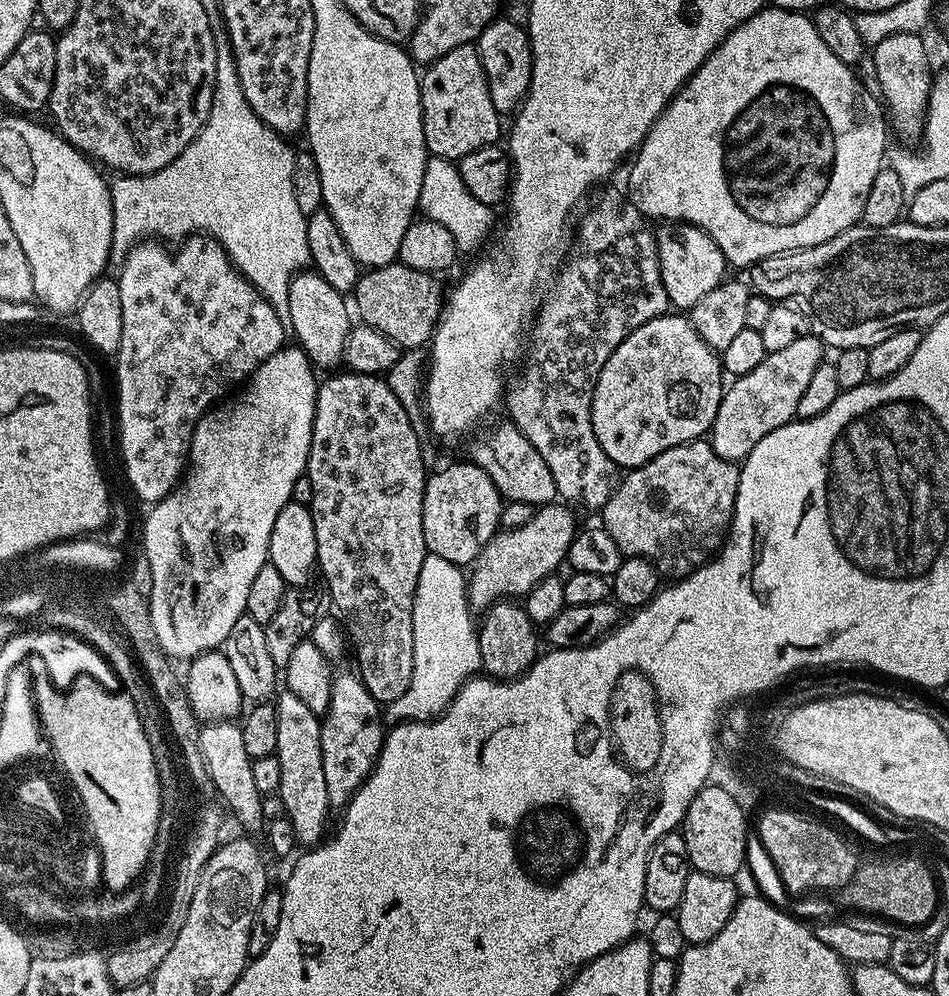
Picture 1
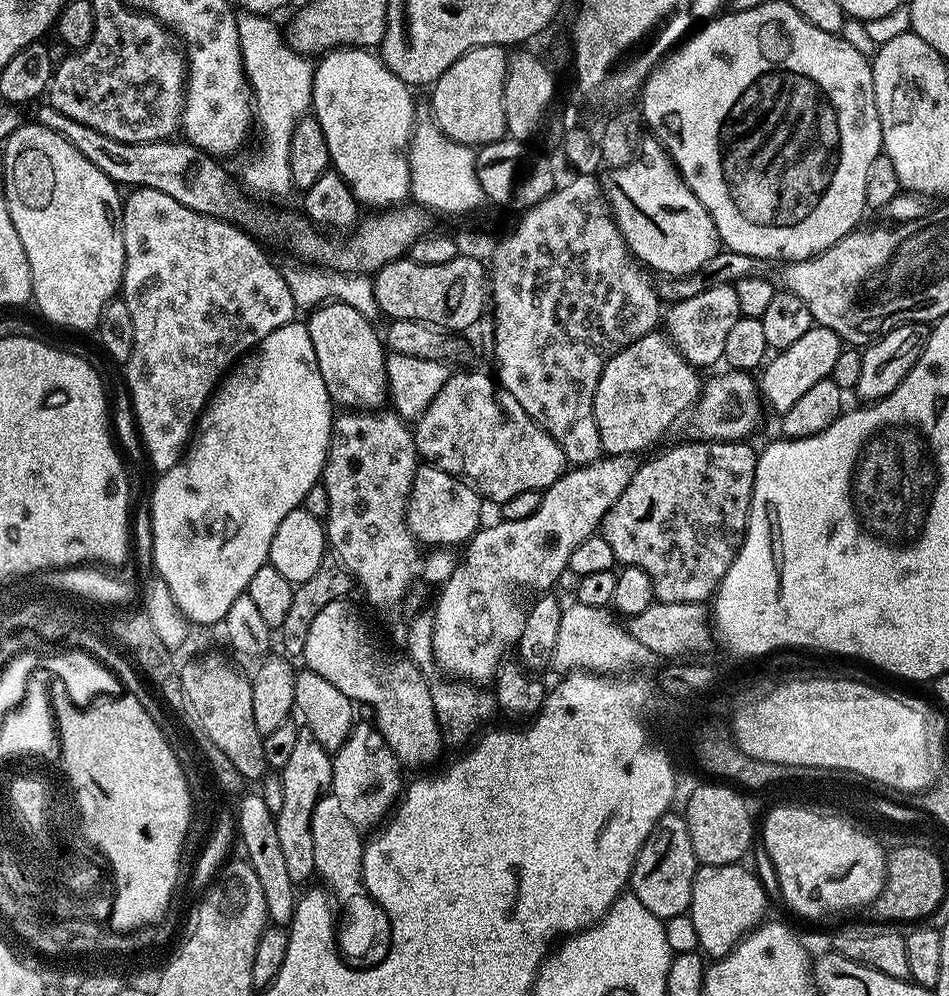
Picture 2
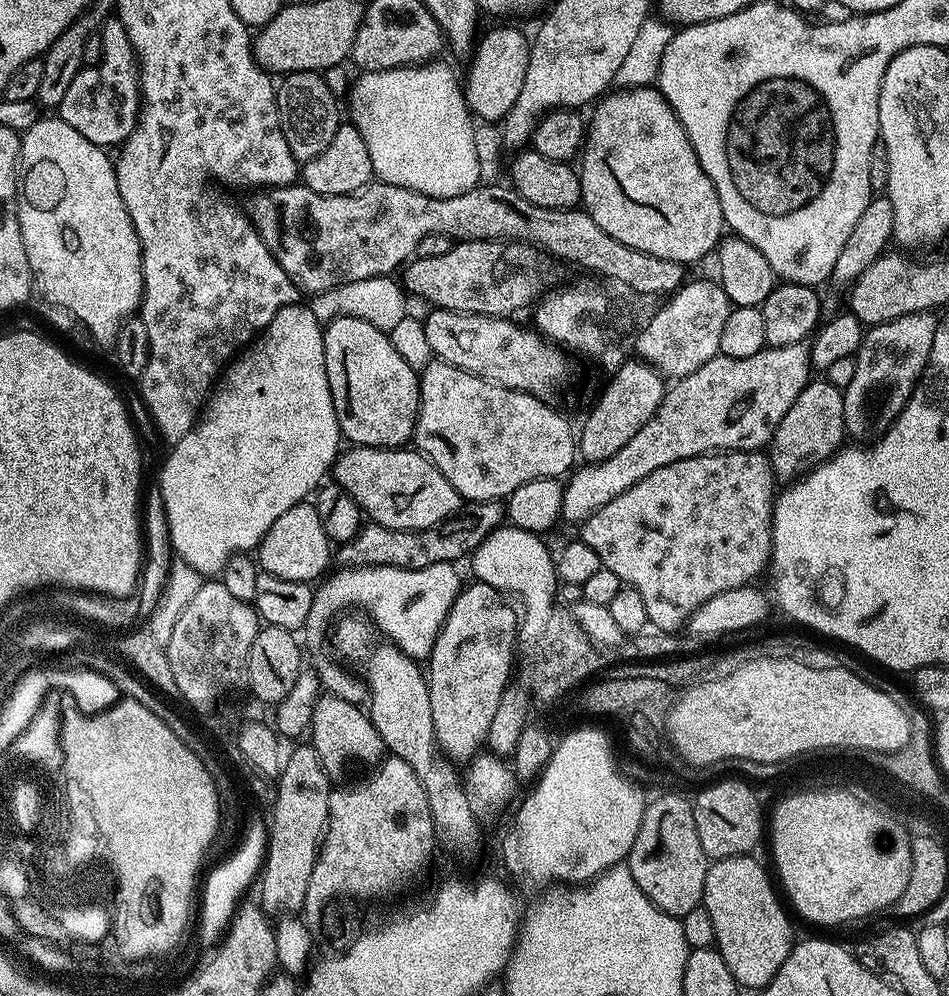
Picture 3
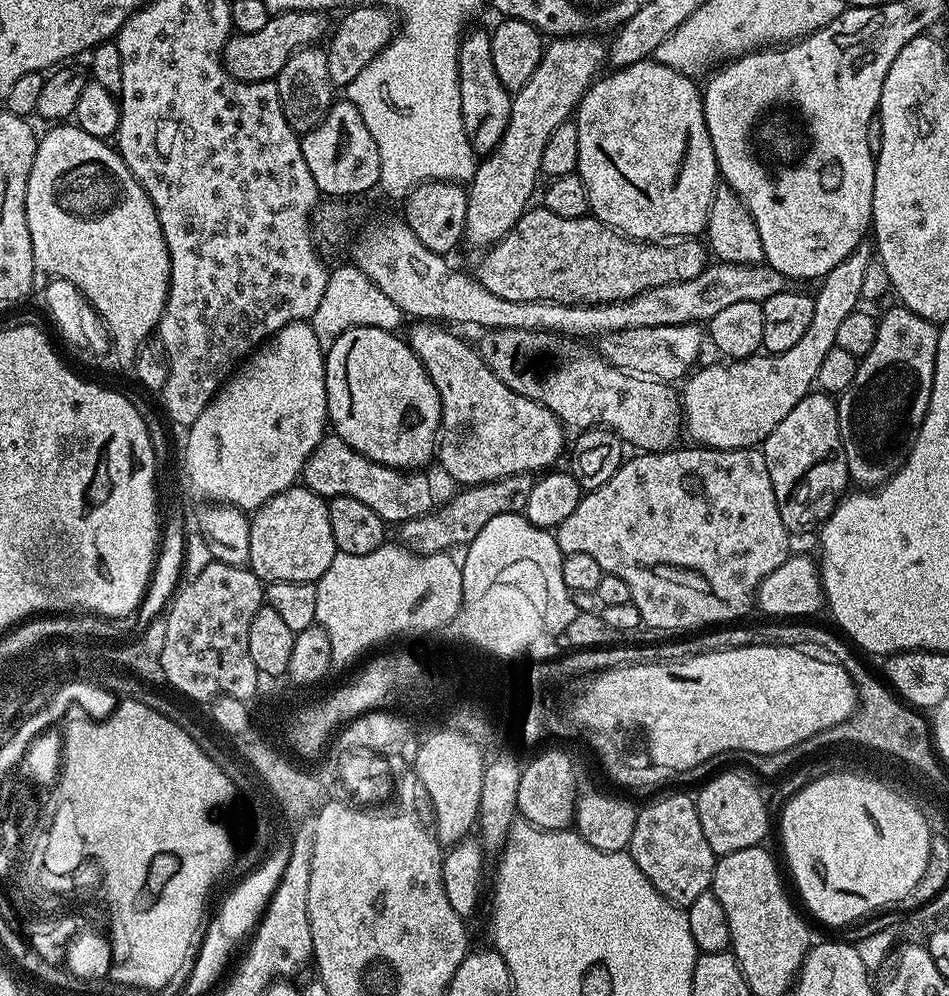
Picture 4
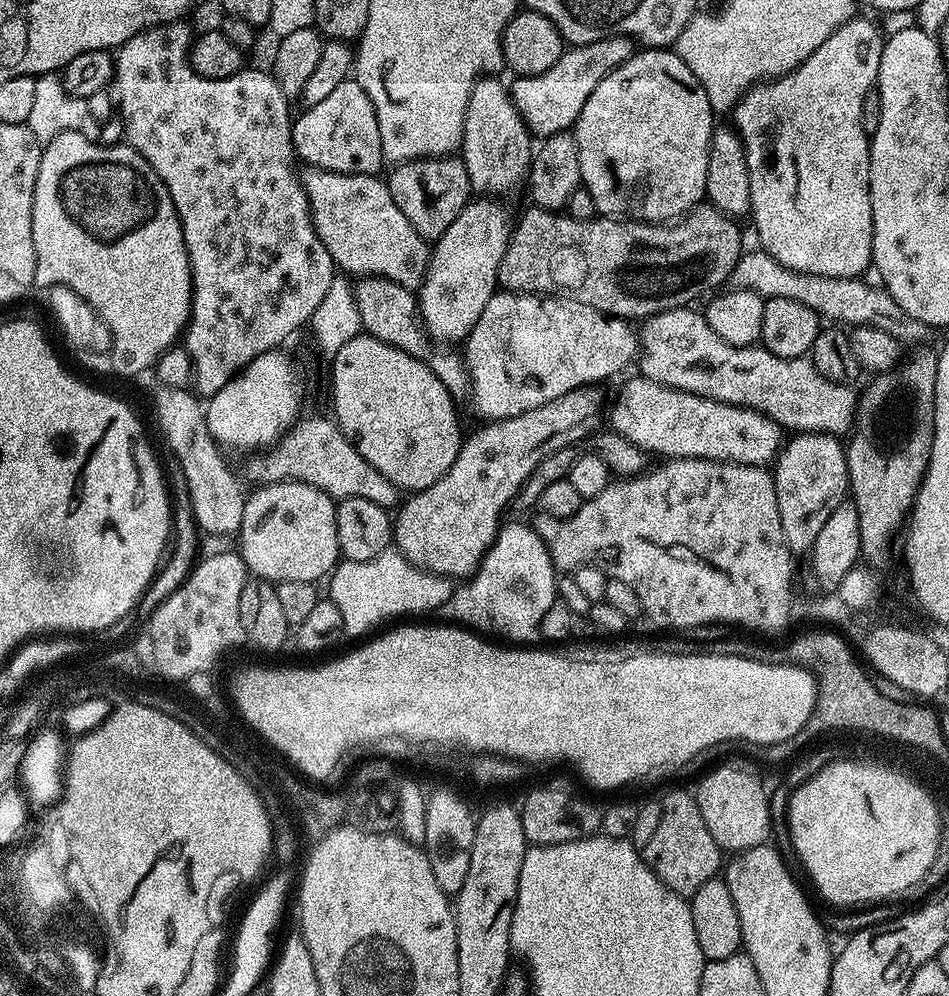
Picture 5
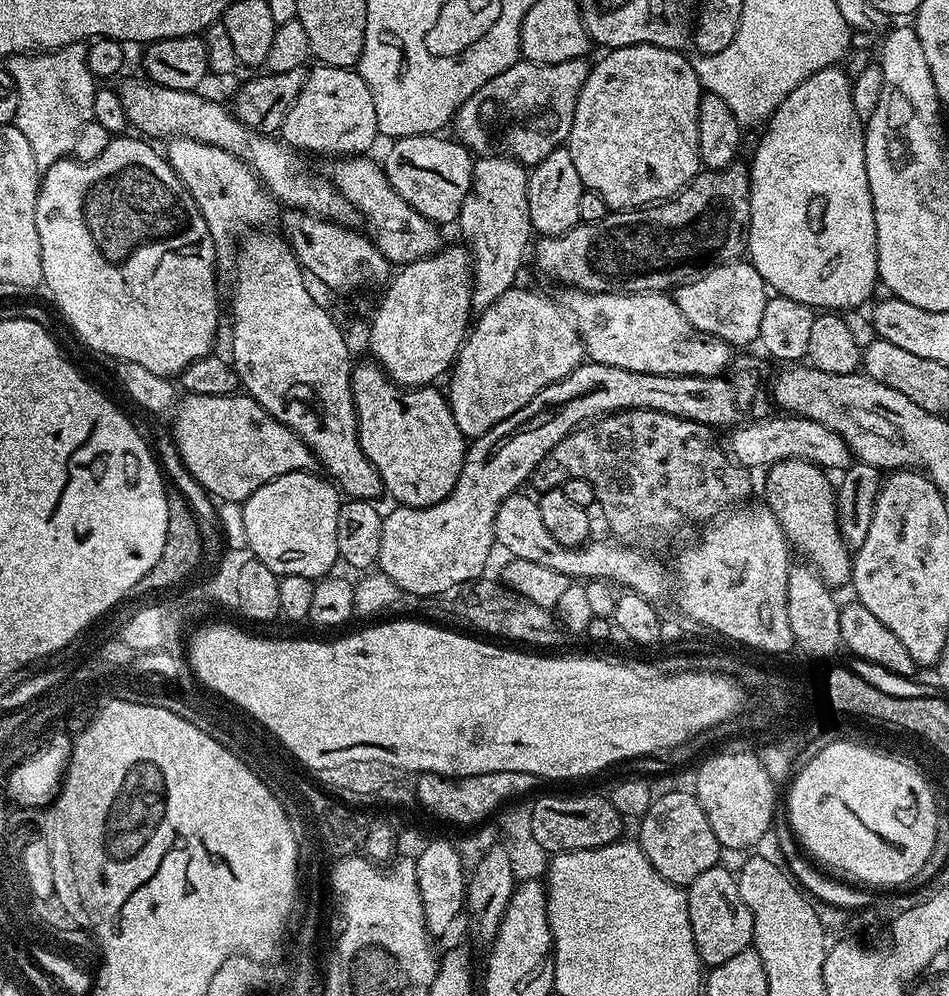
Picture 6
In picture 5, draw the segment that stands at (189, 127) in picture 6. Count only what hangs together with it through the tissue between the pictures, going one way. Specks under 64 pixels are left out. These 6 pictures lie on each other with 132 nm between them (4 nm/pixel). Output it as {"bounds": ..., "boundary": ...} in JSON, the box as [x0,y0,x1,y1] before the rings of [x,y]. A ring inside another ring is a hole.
{"bounds":[302,167,430,289],"boundary":[[[309,167],[307,171],[303,173],[302,183],[308,195],[314,230],[318,238],[322,238],[322,246],[326,246],[337,269],[356,278],[380,277],[401,284],[406,289],[419,289],[428,269],[430,244],[418,234],[418,230],[414,230],[414,226],[410,226],[410,218],[398,210],[398,202],[390,198],[387,183],[379,175],[338,174],[314,167]]]}

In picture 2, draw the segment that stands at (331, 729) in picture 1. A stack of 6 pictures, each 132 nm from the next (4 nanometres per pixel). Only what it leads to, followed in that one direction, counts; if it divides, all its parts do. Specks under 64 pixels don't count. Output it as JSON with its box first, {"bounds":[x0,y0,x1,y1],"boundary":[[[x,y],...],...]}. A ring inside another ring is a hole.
{"bounds":[330,723,405,830],"boundary":[[[353,723],[346,742],[332,756],[332,786],[330,793],[337,797],[351,822],[360,830],[379,825],[395,808],[405,787],[405,777],[400,777],[402,765],[393,750],[383,740],[375,723]]]}

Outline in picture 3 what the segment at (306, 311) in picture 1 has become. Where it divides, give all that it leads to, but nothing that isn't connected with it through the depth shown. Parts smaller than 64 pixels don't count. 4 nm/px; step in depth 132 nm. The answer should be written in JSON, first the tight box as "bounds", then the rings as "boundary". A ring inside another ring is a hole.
{"bounds":[324,316,420,448],"boundary":[[[340,316],[327,321],[324,353],[341,437],[349,445],[361,448],[405,447],[416,431],[420,378],[391,344],[389,333],[370,326],[362,318]]]}

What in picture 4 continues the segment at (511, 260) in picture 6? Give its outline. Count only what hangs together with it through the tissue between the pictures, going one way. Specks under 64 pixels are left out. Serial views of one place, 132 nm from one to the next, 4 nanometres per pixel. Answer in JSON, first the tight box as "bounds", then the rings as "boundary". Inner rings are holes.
{"bounds":[458,26,513,158],"boundary":[[[472,26],[460,37],[458,50],[458,78],[462,98],[462,118],[466,126],[468,141],[472,143],[477,157],[483,158],[492,152],[506,132],[506,122],[510,122],[510,106],[513,93],[507,92],[498,82],[494,71],[494,54],[490,54],[492,38],[489,29]]]}

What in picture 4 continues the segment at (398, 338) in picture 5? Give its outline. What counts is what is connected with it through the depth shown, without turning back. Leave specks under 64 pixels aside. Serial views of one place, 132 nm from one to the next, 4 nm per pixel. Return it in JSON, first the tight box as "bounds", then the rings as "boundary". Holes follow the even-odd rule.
{"bounds":[406,322,566,486],"boundary":[[[416,322],[413,328],[406,333],[408,345],[414,350],[414,354],[422,362],[422,366],[426,370],[426,374],[430,374],[430,378],[434,382],[434,386],[438,390],[438,398],[440,399],[440,435],[438,437],[438,464],[444,467],[444,472],[452,480],[457,480],[457,485],[467,486],[469,484],[485,484],[491,480],[498,478],[506,478],[510,474],[522,474],[523,472],[531,472],[533,474],[541,473],[553,467],[552,464],[560,455],[565,455],[566,440],[564,444],[565,425],[560,423],[560,419],[550,411],[544,404],[539,404],[537,400],[531,400],[528,396],[518,394],[514,390],[510,390],[503,382],[492,373],[488,368],[488,363],[480,357],[479,351],[475,347],[472,348],[460,336],[455,336],[451,327],[445,326],[440,322]]]}

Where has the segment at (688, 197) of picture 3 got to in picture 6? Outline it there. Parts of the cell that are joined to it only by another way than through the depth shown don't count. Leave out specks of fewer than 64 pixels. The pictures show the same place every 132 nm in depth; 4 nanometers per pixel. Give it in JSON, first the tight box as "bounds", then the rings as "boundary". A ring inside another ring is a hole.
{"bounds":[566,44,702,210],"boundary":[[[635,44],[625,48],[613,48],[603,53],[597,64],[593,63],[588,69],[588,77],[582,86],[582,94],[578,94],[578,106],[574,106],[574,126],[570,126],[570,134],[566,146],[570,150],[570,158],[574,158],[574,167],[578,169],[578,178],[582,178],[585,189],[602,194],[604,201],[612,210],[631,210],[667,200],[685,188],[701,171],[702,165],[698,154],[698,106],[702,89],[699,78],[695,76],[692,60],[684,57],[683,51],[674,48],[659,48],[653,44]]]}

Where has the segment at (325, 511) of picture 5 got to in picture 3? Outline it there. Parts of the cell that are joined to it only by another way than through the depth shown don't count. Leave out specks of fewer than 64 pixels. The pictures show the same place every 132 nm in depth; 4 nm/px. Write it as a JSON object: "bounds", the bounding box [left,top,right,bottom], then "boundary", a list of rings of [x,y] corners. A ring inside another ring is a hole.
{"bounds":[258,503,330,582],"boundary":[[[315,503],[295,504],[286,510],[286,514],[282,514],[282,518],[278,518],[278,522],[274,522],[274,526],[270,526],[270,530],[266,530],[260,540],[258,564],[263,571],[278,578],[316,582],[325,575],[328,548],[330,549],[330,541],[326,530],[322,530]]]}

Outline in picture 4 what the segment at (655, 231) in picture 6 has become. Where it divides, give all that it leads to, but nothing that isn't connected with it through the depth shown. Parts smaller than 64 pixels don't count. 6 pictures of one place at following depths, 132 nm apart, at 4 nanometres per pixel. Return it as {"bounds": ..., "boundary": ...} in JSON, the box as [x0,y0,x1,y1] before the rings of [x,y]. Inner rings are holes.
{"bounds":[474,206,710,304],"boundary":[[[543,206],[529,207],[527,212],[523,212],[520,215],[516,225],[497,244],[492,245],[481,256],[484,257],[481,258],[476,272],[474,271],[474,276],[475,279],[480,281],[482,286],[486,286],[486,290],[490,290],[490,294],[498,294],[498,298],[506,298],[506,302],[534,302],[535,304],[541,302],[549,304],[609,304],[610,302],[622,302],[623,300],[634,298],[646,290],[654,290],[658,286],[670,286],[674,282],[690,282],[690,278],[698,278],[698,274],[702,274],[710,263],[709,249],[699,239],[680,238],[675,242],[634,240],[631,236],[617,232],[615,228],[608,224],[603,224],[601,220],[597,220],[591,214],[582,218],[558,218],[558,214],[546,210]]]}

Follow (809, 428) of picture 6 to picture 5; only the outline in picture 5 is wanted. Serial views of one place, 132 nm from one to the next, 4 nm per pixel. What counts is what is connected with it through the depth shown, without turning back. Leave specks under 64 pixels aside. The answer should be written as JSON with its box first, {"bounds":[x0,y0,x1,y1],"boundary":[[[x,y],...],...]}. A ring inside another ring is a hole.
{"bounds":[611,374,786,466],"boundary":[[[636,374],[620,388],[616,401],[611,401],[611,431],[626,438],[634,446],[638,446],[646,454],[652,452],[656,458],[675,458],[678,460],[723,460],[725,464],[759,464],[768,466],[780,454],[786,443],[785,429],[780,427],[762,412],[753,408],[739,408],[736,404],[723,404],[705,396],[695,396],[677,388],[654,382],[650,378]]]}

